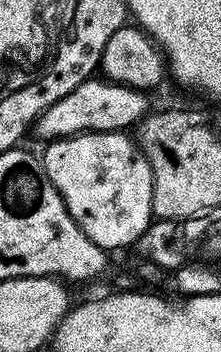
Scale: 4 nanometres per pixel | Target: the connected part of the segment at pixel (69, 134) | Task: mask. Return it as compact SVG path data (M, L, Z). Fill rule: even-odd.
M103 76L87 78L74 92L62 96L42 116L37 118L34 134L43 140L73 138L76 134L97 134L98 132L124 132L135 127L150 112L149 95L142 90L135 90L117 82L110 82Z

